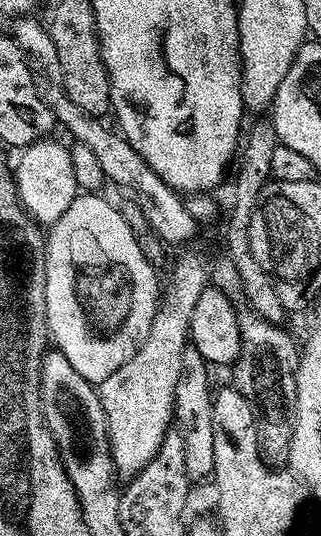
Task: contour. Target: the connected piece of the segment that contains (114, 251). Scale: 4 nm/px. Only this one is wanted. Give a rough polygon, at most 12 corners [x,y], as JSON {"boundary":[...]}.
{"boundary":[[78,192],[45,243],[49,336],[94,383],[151,331],[124,212]]}

